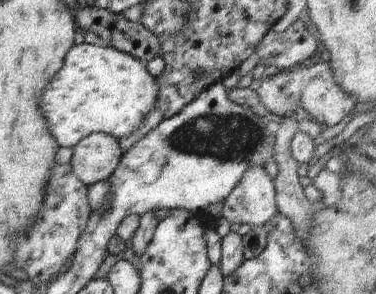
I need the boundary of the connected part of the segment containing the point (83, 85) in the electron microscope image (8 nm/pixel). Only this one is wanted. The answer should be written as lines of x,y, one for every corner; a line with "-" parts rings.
81,43
67,51
61,69
53,75
51,83
39,97
41,115
47,121
47,129
59,147
75,147
85,136
95,132
113,135
118,139
129,137
141,127
147,113
155,107
159,93
156,77
147,71
146,64
128,53
108,48
105,45

